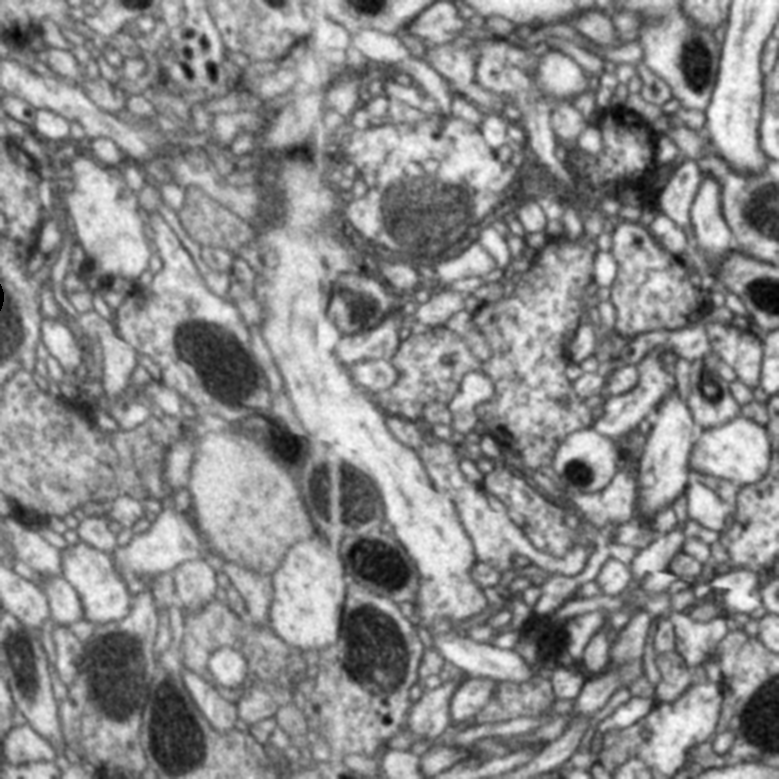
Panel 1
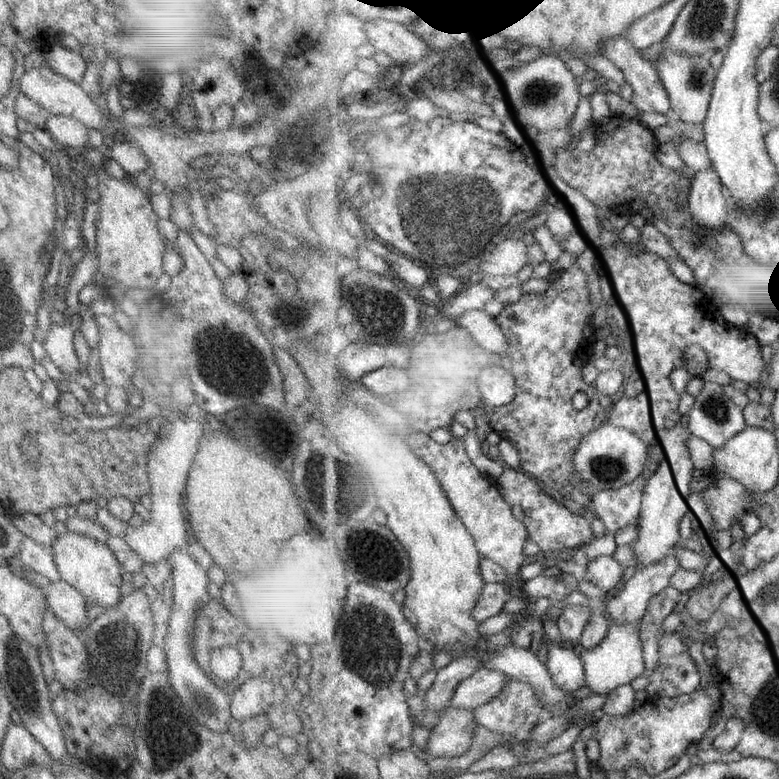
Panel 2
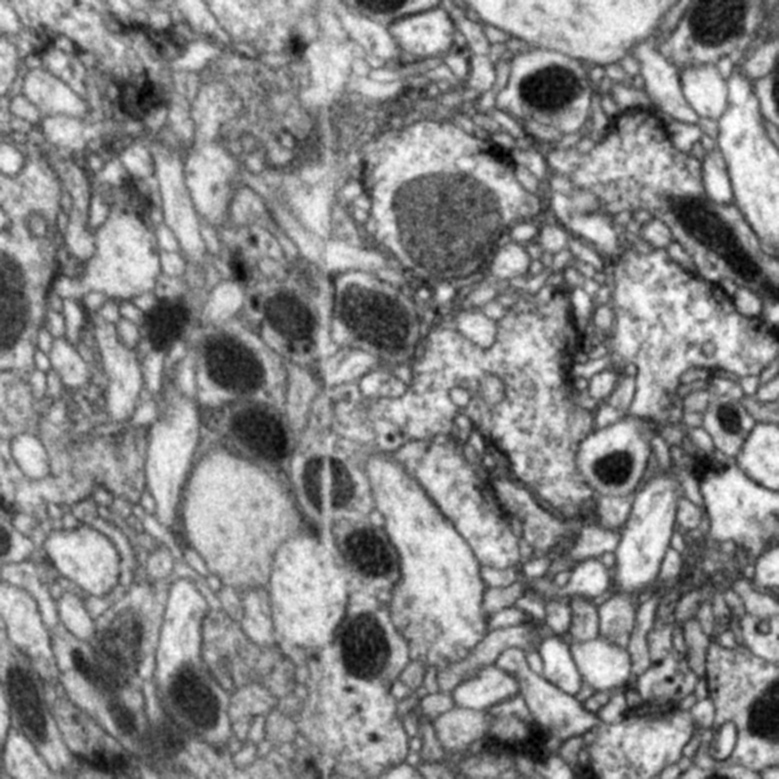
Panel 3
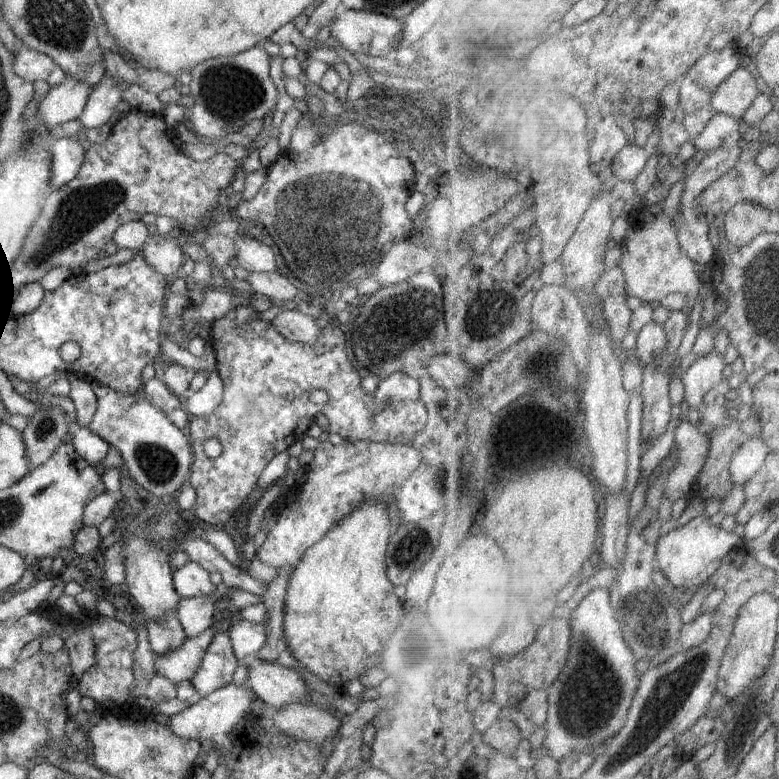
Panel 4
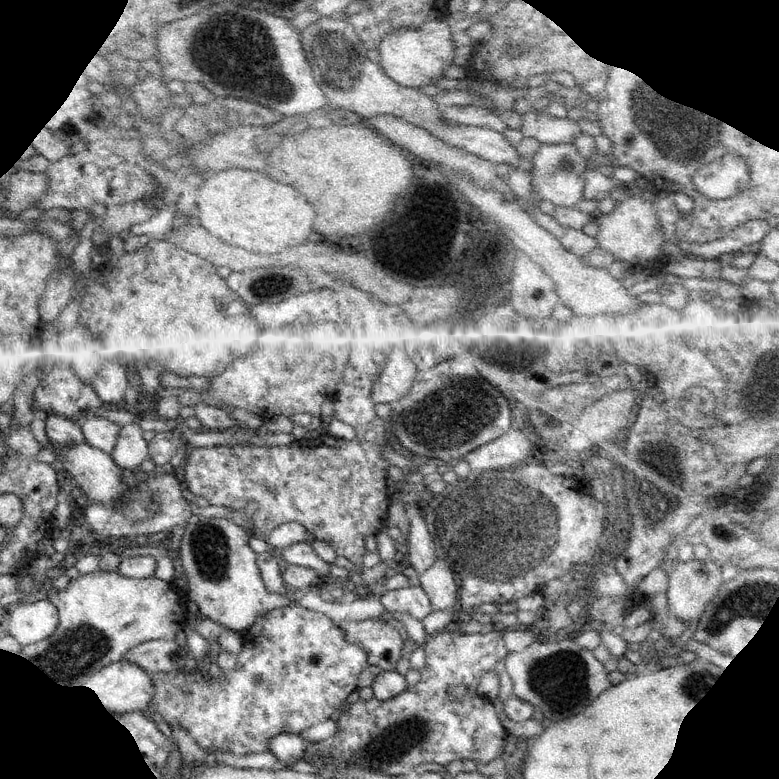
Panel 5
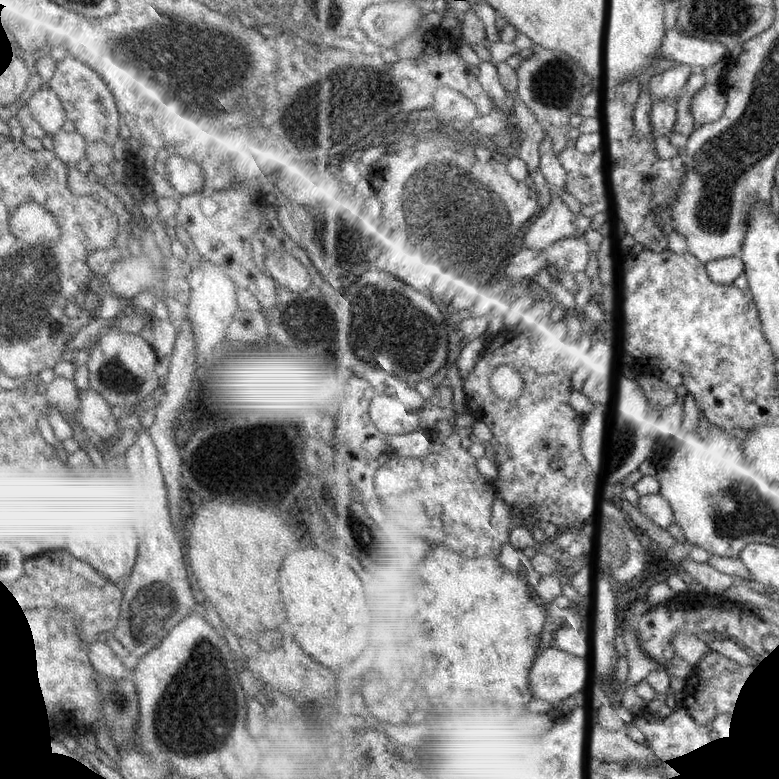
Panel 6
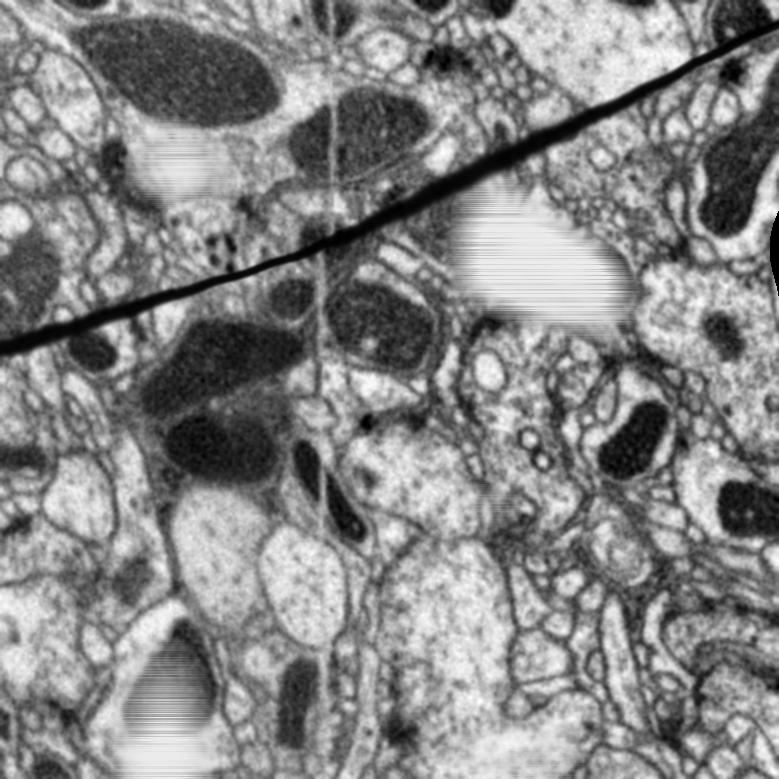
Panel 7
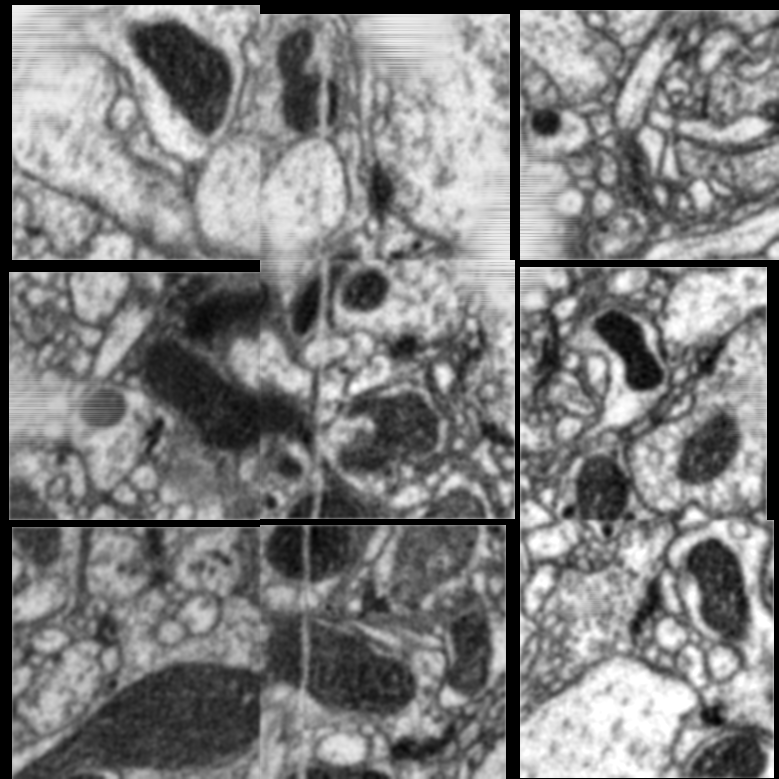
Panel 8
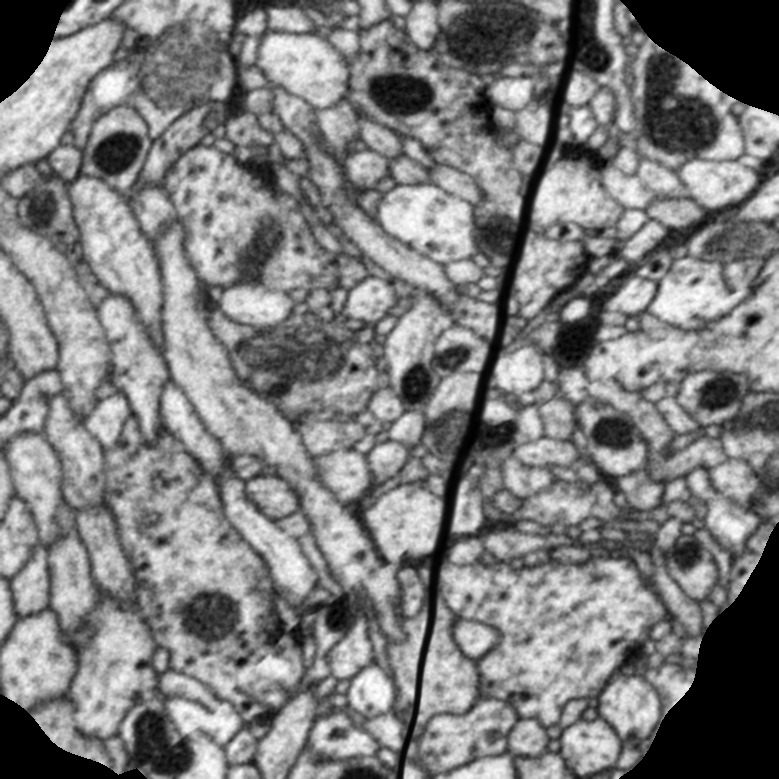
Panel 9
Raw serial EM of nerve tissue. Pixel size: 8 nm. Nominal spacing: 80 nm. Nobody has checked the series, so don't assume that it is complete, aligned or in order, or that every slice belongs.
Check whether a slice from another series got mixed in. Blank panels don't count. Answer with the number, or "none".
9

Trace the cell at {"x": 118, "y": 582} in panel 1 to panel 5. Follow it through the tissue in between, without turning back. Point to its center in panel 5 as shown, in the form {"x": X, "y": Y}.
{"x": 411, "y": 56}

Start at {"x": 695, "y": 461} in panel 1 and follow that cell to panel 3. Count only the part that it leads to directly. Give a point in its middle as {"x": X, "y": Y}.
{"x": 769, "y": 457}

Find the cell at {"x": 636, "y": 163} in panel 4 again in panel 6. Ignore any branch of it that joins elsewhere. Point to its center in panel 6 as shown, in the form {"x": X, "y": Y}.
{"x": 185, "y": 177}

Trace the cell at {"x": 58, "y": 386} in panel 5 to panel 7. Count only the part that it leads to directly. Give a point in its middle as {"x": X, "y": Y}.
{"x": 586, "y": 639}

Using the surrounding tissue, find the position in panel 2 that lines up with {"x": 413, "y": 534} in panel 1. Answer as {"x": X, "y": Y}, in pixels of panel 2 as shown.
{"x": 409, "y": 527}

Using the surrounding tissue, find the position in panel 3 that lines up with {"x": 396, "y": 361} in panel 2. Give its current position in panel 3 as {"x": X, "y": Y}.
{"x": 391, "y": 364}

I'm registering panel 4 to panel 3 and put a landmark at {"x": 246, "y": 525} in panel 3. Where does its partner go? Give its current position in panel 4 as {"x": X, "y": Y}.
{"x": 532, "y": 525}

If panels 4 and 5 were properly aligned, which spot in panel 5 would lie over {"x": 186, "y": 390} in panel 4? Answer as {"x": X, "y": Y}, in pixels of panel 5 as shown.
{"x": 287, "y": 560}

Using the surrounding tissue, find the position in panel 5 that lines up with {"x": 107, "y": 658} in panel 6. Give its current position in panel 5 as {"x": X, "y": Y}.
{"x": 326, "y": 2}

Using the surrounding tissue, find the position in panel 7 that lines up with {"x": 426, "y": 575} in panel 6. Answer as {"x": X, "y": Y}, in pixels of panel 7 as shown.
{"x": 405, "y": 554}

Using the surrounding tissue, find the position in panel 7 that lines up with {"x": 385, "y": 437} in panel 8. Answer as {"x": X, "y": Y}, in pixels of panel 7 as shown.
{"x": 387, "y": 326}

